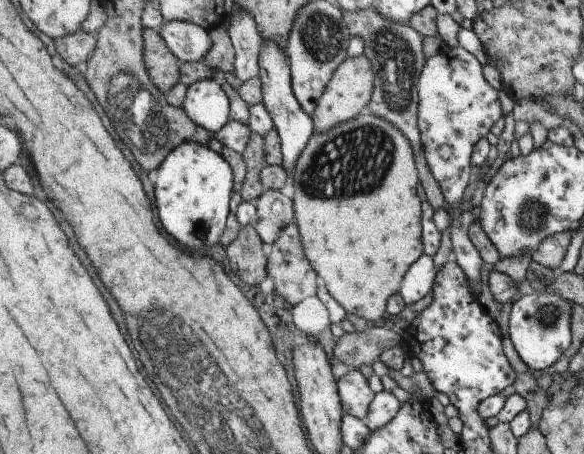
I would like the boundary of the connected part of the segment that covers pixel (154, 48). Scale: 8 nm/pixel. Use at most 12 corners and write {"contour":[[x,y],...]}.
{"contour":[[145,28],[145,67],[161,93],[180,81],[181,62],[157,29]]}

